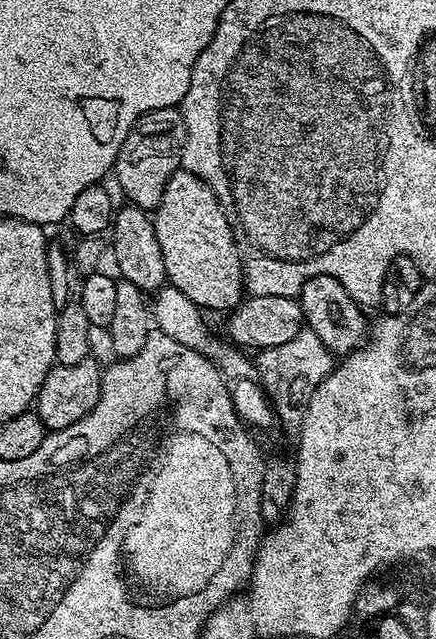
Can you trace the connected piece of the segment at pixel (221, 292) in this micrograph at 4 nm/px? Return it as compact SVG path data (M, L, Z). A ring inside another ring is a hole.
M182 169L174 171L165 185L165 193L161 193L161 201L153 212L153 218L157 242L161 245L161 257L165 257L167 283L185 293L204 312L234 311L245 298L243 257L235 244L235 234L231 231L227 215L213 189L209 189L209 185L193 173Z

